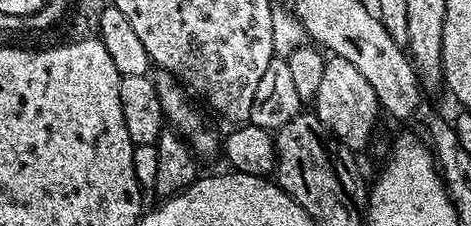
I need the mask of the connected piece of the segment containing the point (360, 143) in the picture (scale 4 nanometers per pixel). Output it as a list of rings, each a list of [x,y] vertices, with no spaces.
[[[333,56],[326,59],[312,105],[319,121],[354,153],[358,153],[367,145],[381,112],[374,87],[346,59]]]

